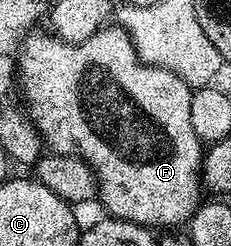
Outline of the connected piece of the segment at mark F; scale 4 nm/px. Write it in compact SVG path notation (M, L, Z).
M105 26L99 32L94 33L92 37L77 44L62 40L57 35L49 34L47 31L44 31L45 33L36 31L29 31L18 45L18 88L22 93L22 104L26 109L26 115L36 125L41 140L57 156L76 156L79 160L85 160L88 163L96 176L98 200L104 203L104 208L108 211L105 213L109 217L129 220L135 224L141 224L143 228L153 230L172 230L175 229L172 228L175 224L187 225L202 203L202 197L200 197L200 188L202 189L202 141L194 134L194 126L190 126L190 98L193 89L186 81L175 76L170 70L156 68L153 64L145 64L136 53L136 47L132 44L125 28Z

